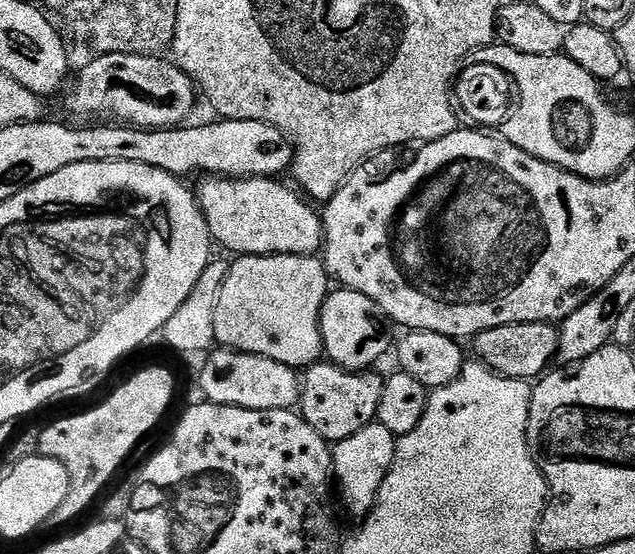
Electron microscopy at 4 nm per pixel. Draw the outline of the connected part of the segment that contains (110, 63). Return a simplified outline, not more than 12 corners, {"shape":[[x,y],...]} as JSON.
{"shape":[[103,54],[65,106],[77,120],[168,130],[199,94],[172,61]]}

